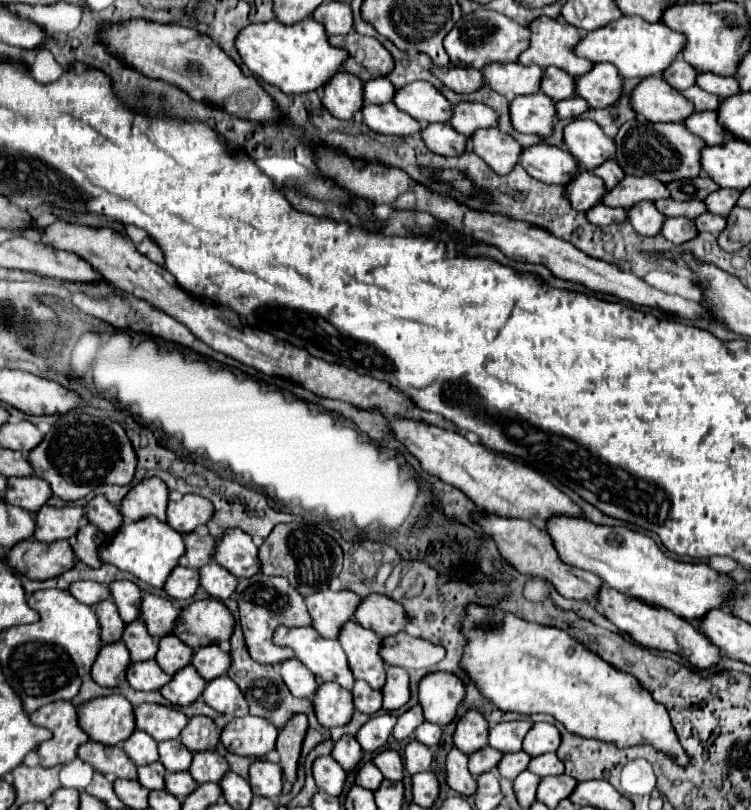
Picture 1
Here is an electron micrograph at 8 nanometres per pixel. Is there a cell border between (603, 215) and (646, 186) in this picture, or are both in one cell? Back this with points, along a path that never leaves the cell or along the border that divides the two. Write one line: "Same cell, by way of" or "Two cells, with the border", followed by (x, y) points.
Two cells, with the border (602, 203), (606, 206), (611, 206), (612, 208), (620, 207), (628, 211)

